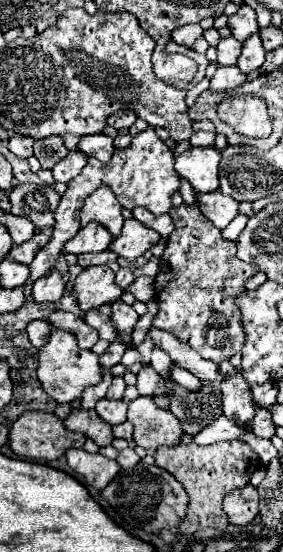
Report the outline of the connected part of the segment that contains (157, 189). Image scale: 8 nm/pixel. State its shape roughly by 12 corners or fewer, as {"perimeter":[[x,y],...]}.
{"perimeter":[[152,127],[108,163],[90,157],[56,209],[24,295],[80,229],[84,199],[108,185],[124,209],[168,213],[180,191],[174,153]]}

